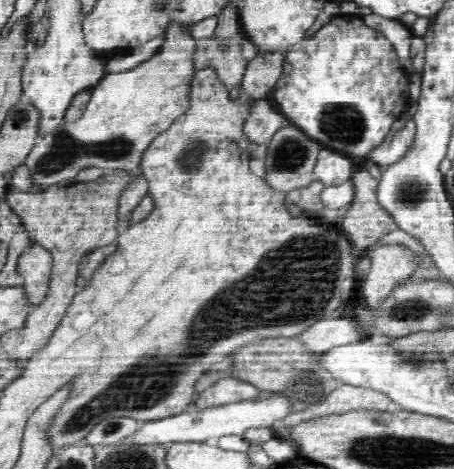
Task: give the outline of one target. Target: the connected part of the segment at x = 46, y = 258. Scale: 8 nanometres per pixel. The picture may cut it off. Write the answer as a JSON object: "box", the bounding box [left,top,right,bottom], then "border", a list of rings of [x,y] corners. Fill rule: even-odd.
{"box":[17,242,53,309],"border":[[[37,242],[31,243],[19,257],[17,272],[22,276],[21,287],[31,309],[46,297],[53,263],[53,254]]]}

